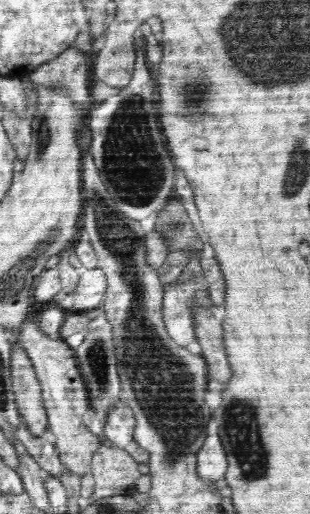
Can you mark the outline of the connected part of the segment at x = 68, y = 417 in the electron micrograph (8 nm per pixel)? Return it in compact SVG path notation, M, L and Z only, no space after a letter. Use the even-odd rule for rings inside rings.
M31 315L18 327L20 344L32 360L35 374L41 385L44 409L48 414L49 430L56 436L56 449L64 471L78 474L91 474L92 459L96 450L102 445L102 440L94 433L88 432L82 423L82 416L91 407L89 391L77 368L75 350L70 348L64 339L52 339L42 333L38 324L31 320Z

